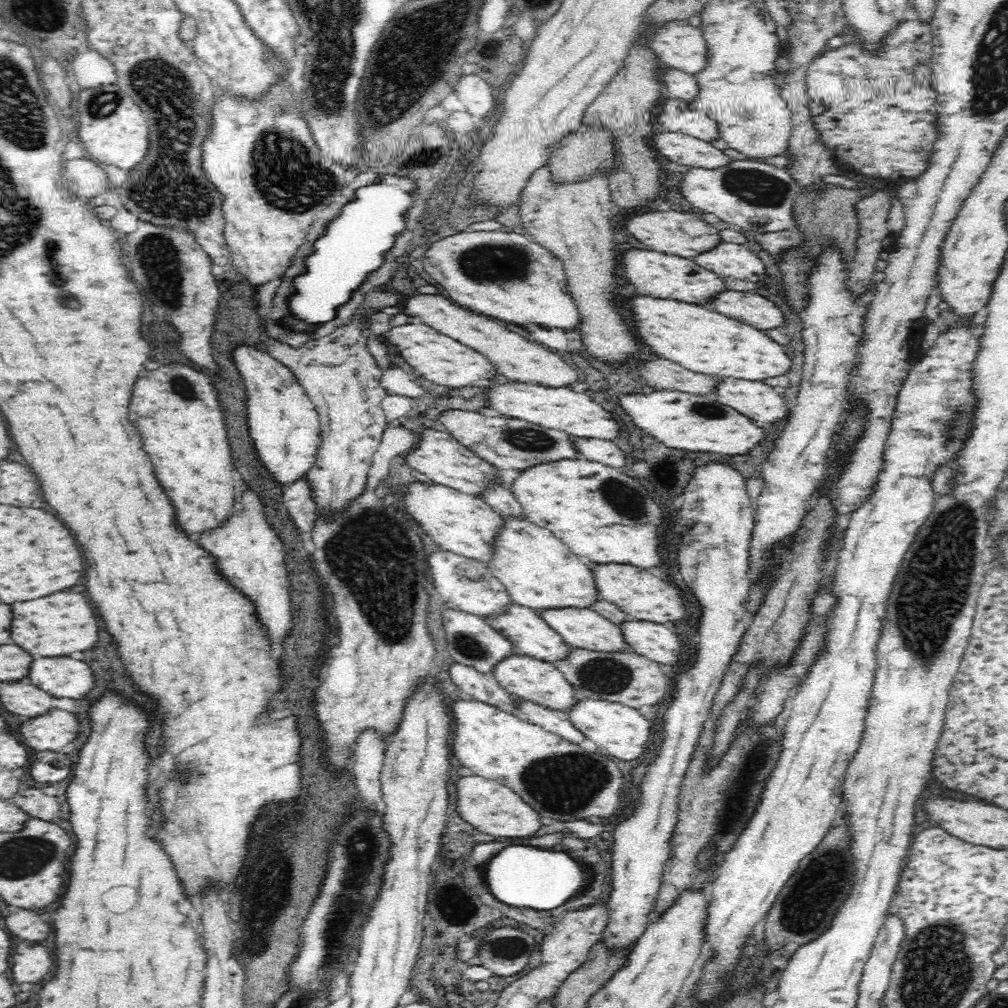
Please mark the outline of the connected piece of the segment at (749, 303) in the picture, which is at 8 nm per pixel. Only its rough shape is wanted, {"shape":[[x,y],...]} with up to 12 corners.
{"shape":[[724,290],[711,308],[758,330],[782,328],[776,302]]}

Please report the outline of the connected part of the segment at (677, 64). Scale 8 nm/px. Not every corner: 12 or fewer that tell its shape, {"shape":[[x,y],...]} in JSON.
{"shape":[[686,22],[644,29],[665,68],[706,70],[702,28]]}

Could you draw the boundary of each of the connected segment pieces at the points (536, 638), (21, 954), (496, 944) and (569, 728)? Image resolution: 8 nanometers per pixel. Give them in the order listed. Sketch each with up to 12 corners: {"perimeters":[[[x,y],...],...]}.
{"perimeters":[[[514,604],[486,621],[517,654],[550,664],[573,647],[537,610]],[[20,942],[14,980],[38,982],[54,970],[54,954],[42,944]],[[514,928],[481,942],[480,966],[497,976],[526,970],[540,946]],[[514,697],[526,720],[568,742],[582,744],[586,735],[568,713],[546,709]]]}

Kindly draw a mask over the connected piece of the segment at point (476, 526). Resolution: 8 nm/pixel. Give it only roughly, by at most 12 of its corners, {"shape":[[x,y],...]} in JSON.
{"shape":[[427,480],[402,506],[437,548],[485,565],[506,526],[484,499]]}

